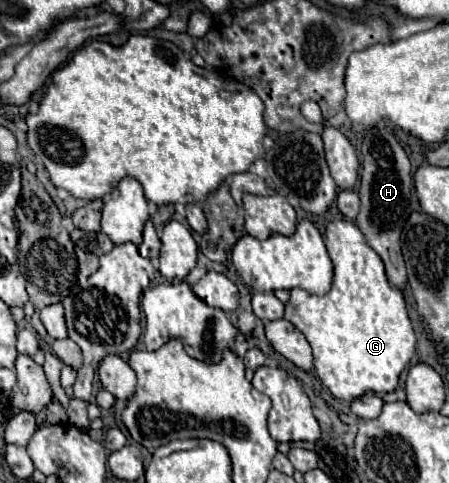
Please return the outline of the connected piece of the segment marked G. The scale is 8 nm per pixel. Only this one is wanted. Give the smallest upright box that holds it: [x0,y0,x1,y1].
[284,219,416,401]

